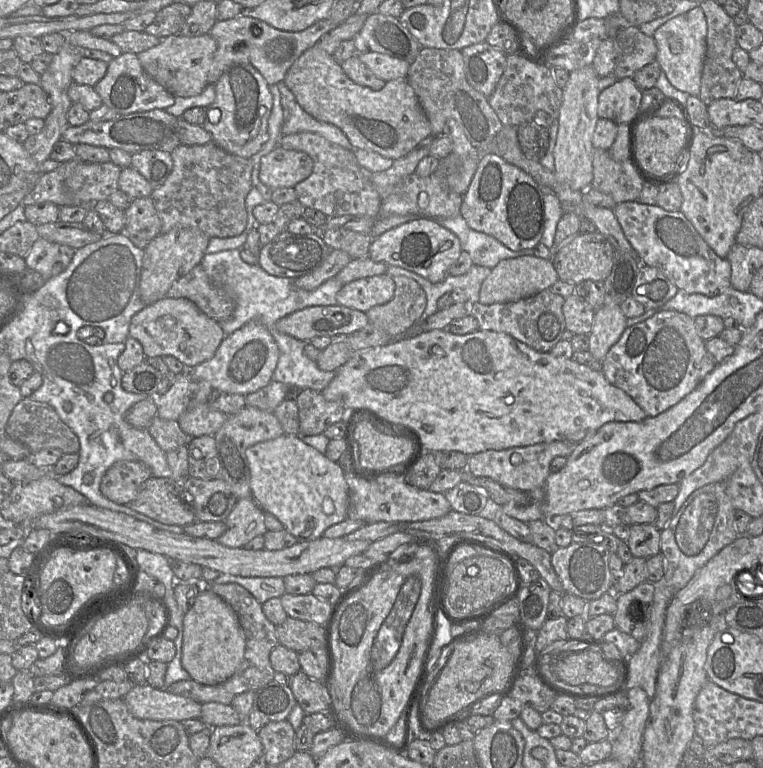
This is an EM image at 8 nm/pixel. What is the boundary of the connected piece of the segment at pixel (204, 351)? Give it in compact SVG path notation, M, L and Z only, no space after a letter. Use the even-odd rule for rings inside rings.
M169 297L145 305L137 312L131 319L129 336L141 343L146 358L171 355L181 361L187 370L213 358L225 337L220 324L192 301Z

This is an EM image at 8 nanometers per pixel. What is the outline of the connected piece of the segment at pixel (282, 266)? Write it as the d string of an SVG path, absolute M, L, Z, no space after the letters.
M285 230L266 245L260 245L258 264L271 275L295 279L319 268L331 250L332 248L317 234L317 230L309 234L293 234Z

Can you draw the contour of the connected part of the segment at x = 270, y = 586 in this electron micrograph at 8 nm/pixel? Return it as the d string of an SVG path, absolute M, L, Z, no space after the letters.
M221 574L211 583L205 582L203 579L202 582L203 589L210 589L210 584L236 583L248 590L260 604L286 593L283 577L245 577Z

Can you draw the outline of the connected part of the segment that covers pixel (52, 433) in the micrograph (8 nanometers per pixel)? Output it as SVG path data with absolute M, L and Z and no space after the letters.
M24 397L13 409L6 424L6 435L24 445L31 452L37 452L47 448L60 449L64 454L78 453L80 442L73 430L59 417L56 410L45 402L39 402Z

